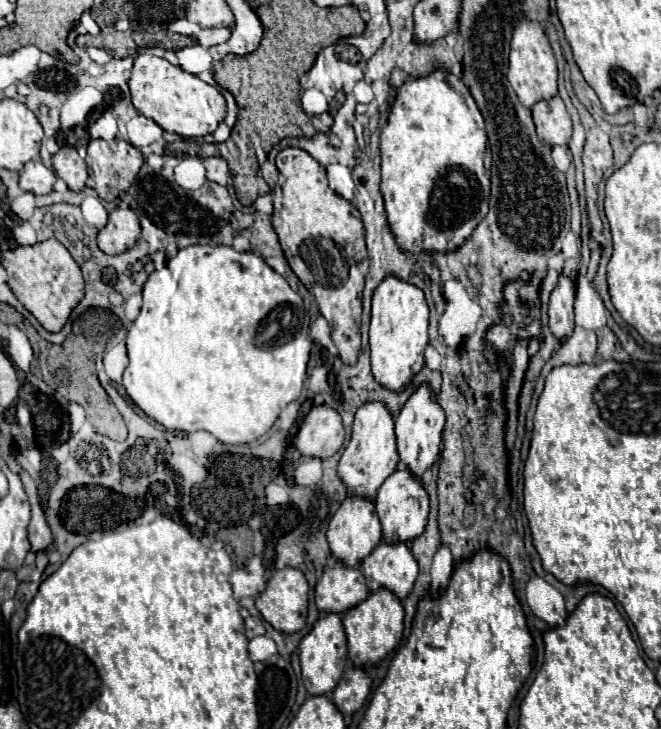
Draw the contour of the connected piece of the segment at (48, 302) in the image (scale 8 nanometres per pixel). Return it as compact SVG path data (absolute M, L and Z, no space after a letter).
M48 239L30 247L16 247L14 251L2 253L2 267L8 273L8 287L12 293L50 333L58 333L64 327L72 309L84 297L82 271L70 257L68 249L56 239Z

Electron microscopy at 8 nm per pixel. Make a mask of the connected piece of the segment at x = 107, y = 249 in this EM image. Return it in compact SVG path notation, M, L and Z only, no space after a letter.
M114 209L108 217L106 227L98 233L98 247L106 253L106 255L120 255L124 251L128 251L136 241L140 239L140 221L136 217L136 213L132 209Z

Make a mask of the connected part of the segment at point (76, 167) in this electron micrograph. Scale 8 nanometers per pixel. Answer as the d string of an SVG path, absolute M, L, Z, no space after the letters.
M62 147L52 157L52 167L56 175L64 179L72 191L84 189L86 179L88 179L88 167L74 147Z

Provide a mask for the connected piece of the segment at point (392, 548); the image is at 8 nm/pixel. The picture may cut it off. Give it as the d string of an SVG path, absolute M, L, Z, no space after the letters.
M380 543L364 561L362 575L370 593L390 589L400 601L406 599L418 577L418 563L404 543Z

